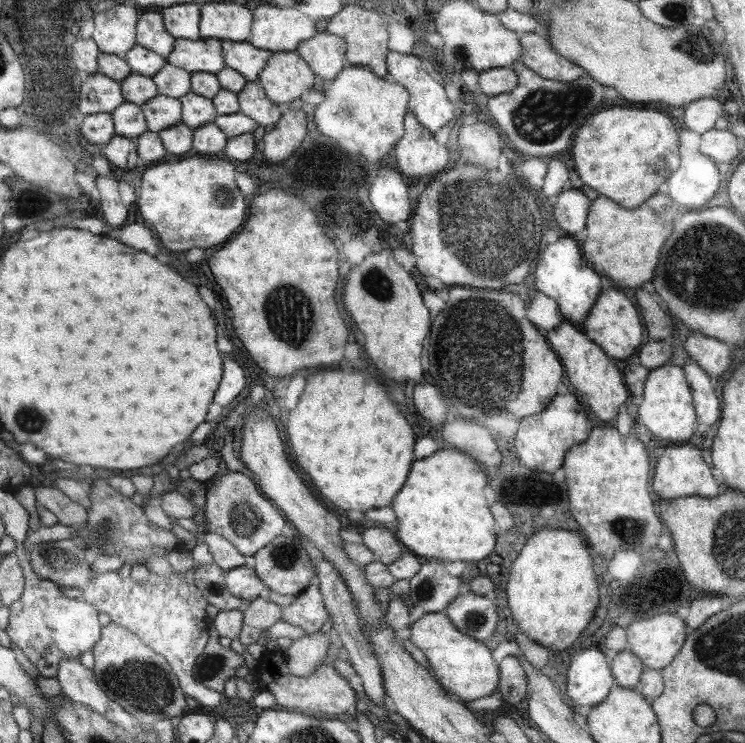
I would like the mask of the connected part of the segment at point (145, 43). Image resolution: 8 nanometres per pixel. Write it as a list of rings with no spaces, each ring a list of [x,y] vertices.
[[[148,11],[138,20],[138,45],[152,50],[156,54],[167,59],[168,55],[173,54],[177,38],[162,24],[162,16],[155,11]]]

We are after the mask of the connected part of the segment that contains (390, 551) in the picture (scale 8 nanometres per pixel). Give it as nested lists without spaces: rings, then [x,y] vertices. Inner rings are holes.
[[[370,527],[361,536],[363,537],[363,544],[374,553],[376,560],[382,562],[382,564],[392,564],[404,552],[402,544],[396,540],[396,536],[390,530]]]

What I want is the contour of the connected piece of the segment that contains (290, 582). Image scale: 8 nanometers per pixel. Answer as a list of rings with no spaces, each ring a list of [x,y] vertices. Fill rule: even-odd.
[[[298,534],[292,537],[278,536],[272,543],[258,551],[255,559],[255,571],[258,572],[258,577],[265,582],[270,591],[274,591],[279,595],[300,596],[308,588],[308,584],[314,576],[314,566],[310,562],[310,556],[302,550]]]

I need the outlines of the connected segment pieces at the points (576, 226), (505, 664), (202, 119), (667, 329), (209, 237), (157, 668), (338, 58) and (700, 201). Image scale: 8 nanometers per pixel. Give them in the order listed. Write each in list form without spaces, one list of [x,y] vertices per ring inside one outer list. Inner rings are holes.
[[[567,188],[566,192],[561,192],[557,197],[558,202],[552,208],[560,228],[564,228],[570,235],[584,230],[592,200],[576,188]]]
[[[514,655],[505,657],[501,661],[501,684],[496,690],[504,704],[518,704],[528,696],[529,678],[521,661]]]
[[[192,91],[179,98],[182,103],[181,122],[193,130],[212,123],[219,115],[212,99],[204,98]]]
[[[638,290],[636,300],[638,300],[638,308],[642,308],[641,313],[645,319],[648,336],[656,341],[664,341],[664,338],[668,338],[674,330],[670,316],[662,312],[662,308],[652,300],[652,296],[646,290]]]
[[[186,158],[176,164],[148,168],[136,200],[140,216],[168,250],[184,252],[196,246],[210,248],[222,244],[244,224],[246,216],[246,202],[234,182],[234,174],[234,164],[218,158]]]
[[[111,622],[102,626],[102,640],[93,648],[95,665],[93,673],[106,696],[117,702],[128,714],[144,726],[152,727],[164,718],[182,717],[188,708],[180,681],[169,661],[154,652],[136,633],[120,624]]]
[[[323,33],[313,39],[302,42],[298,46],[298,52],[308,63],[314,72],[326,83],[333,81],[344,70],[348,63],[348,45],[346,40],[332,33]]]
[[[683,146],[681,156],[682,166],[666,182],[668,192],[674,196],[674,202],[688,208],[700,208],[714,198],[724,177],[720,176],[716,161],[708,155],[688,152]]]

